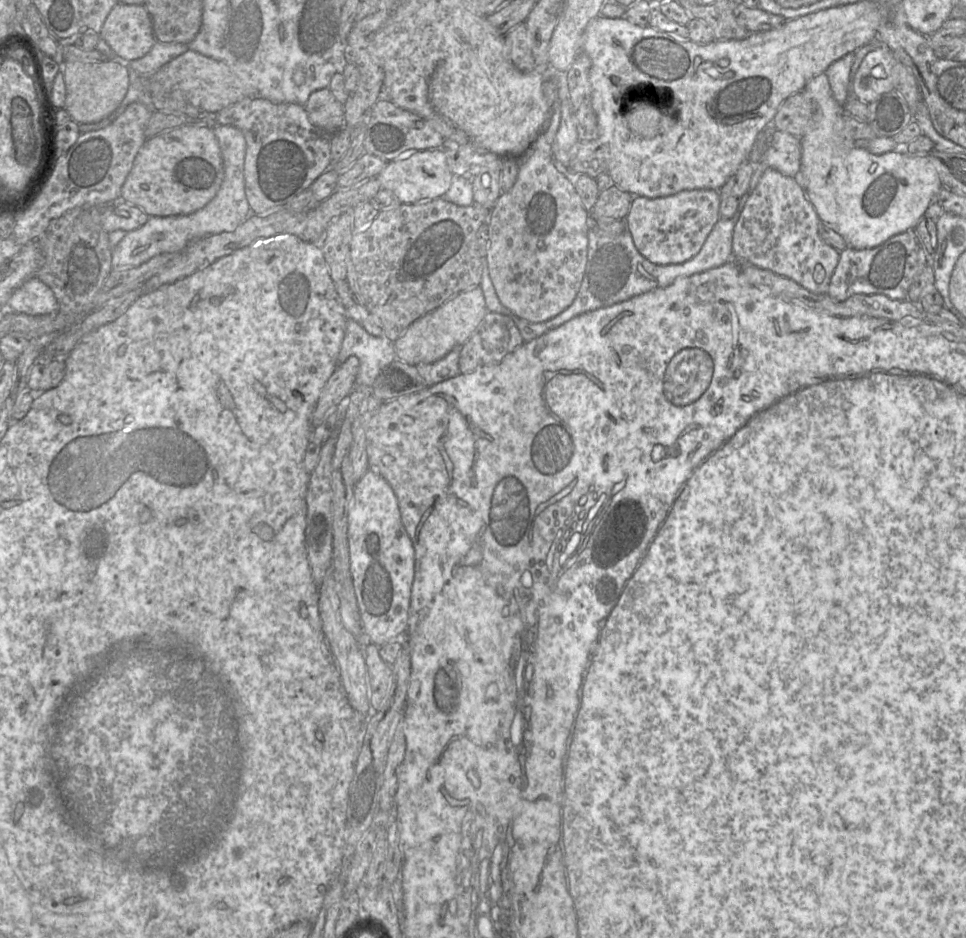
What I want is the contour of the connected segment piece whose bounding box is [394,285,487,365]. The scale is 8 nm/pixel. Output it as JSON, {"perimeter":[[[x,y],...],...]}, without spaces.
{"perimeter":[[[478,285],[461,292],[412,322],[394,341],[396,358],[410,365],[433,363],[455,348],[460,348],[486,314],[483,292]]]}

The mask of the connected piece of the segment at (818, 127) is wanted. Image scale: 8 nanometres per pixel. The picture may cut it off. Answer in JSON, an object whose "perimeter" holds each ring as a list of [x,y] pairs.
{"perimeter":[[[822,73],[814,78],[812,78],[805,86],[804,90],[810,94],[815,102],[815,112],[810,119],[807,126],[807,132],[800,138],[801,143],[801,165],[800,171],[796,175],[795,179],[805,190],[808,200],[813,205],[819,219],[828,224],[832,229],[838,232],[847,242],[847,247],[851,247],[857,250],[870,249],[882,245],[891,237],[906,232],[908,230],[914,230],[919,221],[929,207],[929,205],[935,201],[937,195],[942,190],[943,186],[940,181],[938,172],[931,162],[931,157],[927,156],[911,156],[902,153],[900,150],[895,150],[892,152],[887,152],[881,155],[874,155],[870,153],[865,148],[847,148],[842,145],[841,130],[843,128],[843,108],[835,100],[832,95],[832,90],[825,73]]]}

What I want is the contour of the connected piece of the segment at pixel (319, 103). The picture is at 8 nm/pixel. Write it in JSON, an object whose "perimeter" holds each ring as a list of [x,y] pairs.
{"perimeter":[[[328,88],[313,92],[305,109],[310,122],[328,135],[333,135],[345,125],[344,104]]]}

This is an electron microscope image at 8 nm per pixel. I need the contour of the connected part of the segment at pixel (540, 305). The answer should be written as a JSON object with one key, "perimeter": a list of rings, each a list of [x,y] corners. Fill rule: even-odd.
{"perimeter":[[[534,144],[529,154],[526,157],[522,157],[519,162],[519,172],[515,183],[511,189],[501,192],[494,206],[491,208],[486,221],[489,229],[489,244],[486,252],[486,260],[491,282],[501,304],[516,316],[529,322],[538,323],[557,316],[573,302],[581,285],[587,263],[588,231],[590,230],[591,217],[574,187],[573,179],[563,174],[561,167],[555,162],[552,153],[552,145]]]}

